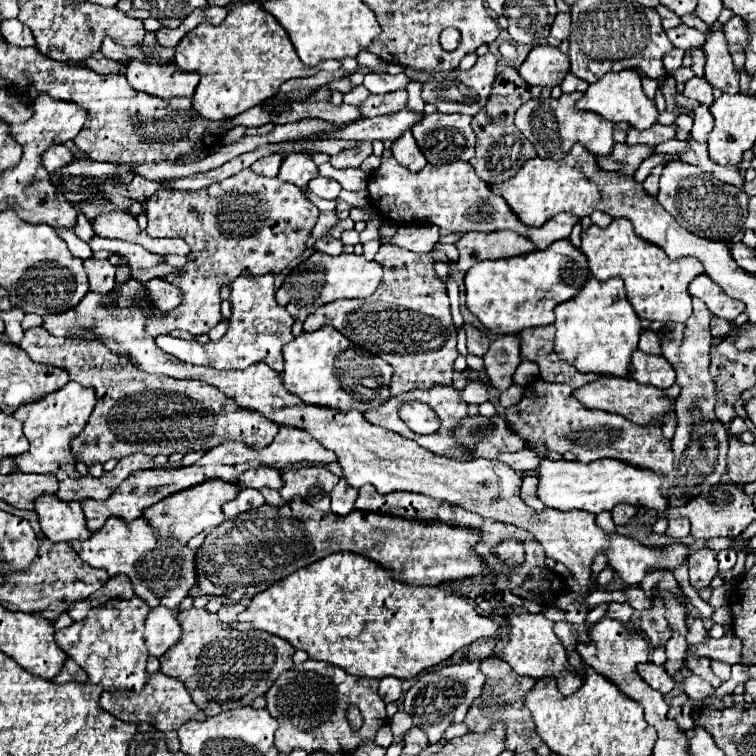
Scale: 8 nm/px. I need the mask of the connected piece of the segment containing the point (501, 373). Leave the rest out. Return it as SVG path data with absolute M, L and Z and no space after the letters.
M503 335L491 341L489 351L483 355L491 385L505 391L513 383L513 373L521 363L521 339L517 335Z

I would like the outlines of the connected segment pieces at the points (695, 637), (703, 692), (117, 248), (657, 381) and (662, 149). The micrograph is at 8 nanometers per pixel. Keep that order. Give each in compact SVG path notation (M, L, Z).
M689 617L689 619L687 619L687 629L689 629L689 633L687 633L687 641L689 641L691 645L709 641L709 631L703 627L701 619L693 619L693 617Z
M691 675L689 679L685 679L685 689L683 691L689 695L689 699L695 699L695 701L709 699L715 693L715 689L705 679L701 679L697 675Z
M94 236L88 244L94 252L107 250L127 255L127 261L133 269L149 269L149 267L155 267L155 265L163 263L162 256L153 255L153 253L145 251L141 245L135 245L135 243L129 243L129 241Z
M637 349L633 353L633 379L637 383L667 389L675 383L675 371L663 355L651 355Z
M676 138L667 141L666 143L661 143L654 148L655 153L658 154L680 154L685 152L689 147L687 141L679 141Z

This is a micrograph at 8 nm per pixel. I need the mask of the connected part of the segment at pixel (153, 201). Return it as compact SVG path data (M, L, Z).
M245 169L225 179L223 183L213 183L197 191L157 191L147 201L145 213L149 217L147 229L151 229L149 233L153 237L183 237L191 247L191 253L187 257L189 263L183 267L183 273L171 273L165 277L183 291L183 303L177 309L169 311L167 317L157 317L147 323L145 331L149 331L153 337L169 333L173 329L185 329L193 335L209 333L221 321L219 289L223 285L223 279L235 279L243 271L249 271L251 275L283 271L297 255L303 253L305 239L319 217L319 209L293 183L281 181L277 177L267 179L253 173L251 169Z

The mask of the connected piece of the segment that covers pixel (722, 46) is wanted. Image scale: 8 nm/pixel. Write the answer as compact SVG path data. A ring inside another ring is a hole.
M711 27L707 33L707 41L703 45L705 53L705 79L721 89L723 93L737 93L739 91L739 73L735 69L733 57L729 55L729 43L725 33L717 27Z

